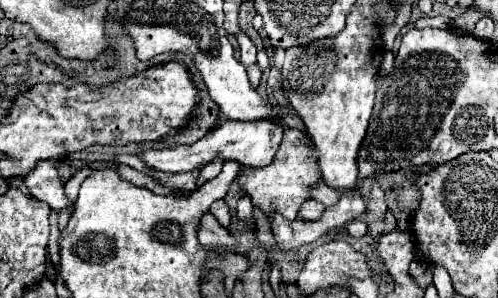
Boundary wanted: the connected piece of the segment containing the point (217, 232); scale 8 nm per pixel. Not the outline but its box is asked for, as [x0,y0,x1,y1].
[199,211,237,253]

